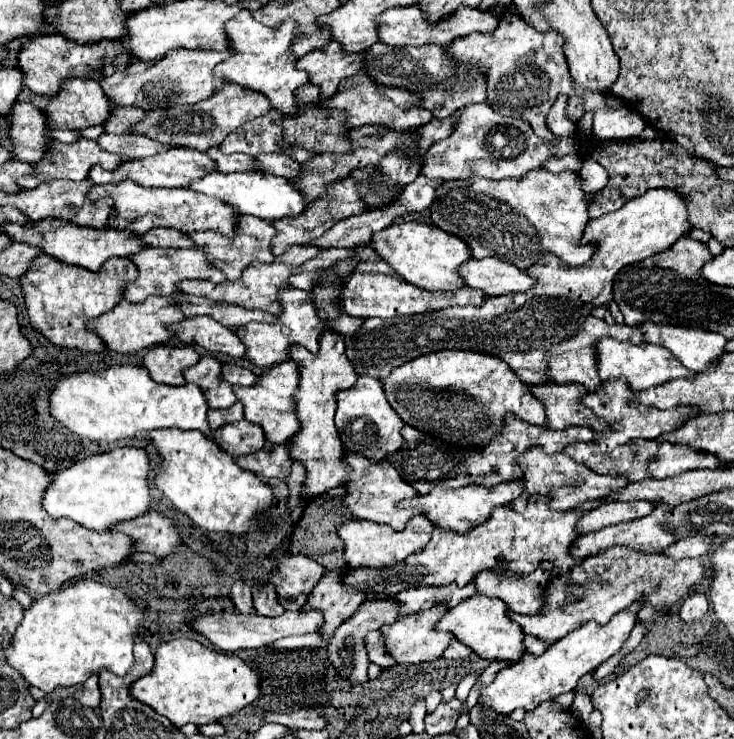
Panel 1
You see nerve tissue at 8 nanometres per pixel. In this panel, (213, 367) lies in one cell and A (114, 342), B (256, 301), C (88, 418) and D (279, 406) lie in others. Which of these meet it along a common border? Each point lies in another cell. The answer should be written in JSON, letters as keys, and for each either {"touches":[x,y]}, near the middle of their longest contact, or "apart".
{"A":"apart","B":"apart","C":{"touches":[202,392]},"D":{"touches":[235,393]}}

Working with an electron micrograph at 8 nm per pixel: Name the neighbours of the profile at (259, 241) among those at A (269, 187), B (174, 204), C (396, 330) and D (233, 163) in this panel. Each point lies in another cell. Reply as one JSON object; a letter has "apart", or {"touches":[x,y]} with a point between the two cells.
{"A":{"touches":[258,217]},"B":{"touches":[220,232]},"C":"apart","D":"apart"}

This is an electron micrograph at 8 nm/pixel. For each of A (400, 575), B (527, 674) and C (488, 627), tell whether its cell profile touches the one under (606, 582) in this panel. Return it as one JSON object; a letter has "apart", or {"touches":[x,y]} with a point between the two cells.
{"A":{"touches":[572,568]},"B":{"touches":[596,621]},"C":{"touches":[516,623]}}

